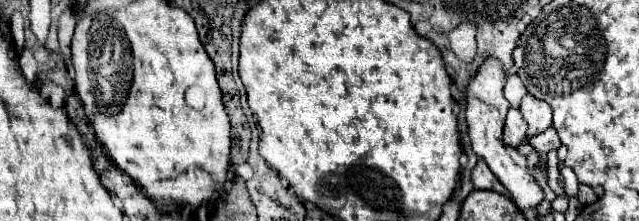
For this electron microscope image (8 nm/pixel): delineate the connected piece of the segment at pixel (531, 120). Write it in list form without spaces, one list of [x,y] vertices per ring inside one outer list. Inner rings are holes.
[[[525,95],[519,111],[523,115],[523,119],[527,121],[529,129],[527,129],[527,137],[537,135],[539,131],[545,131],[551,127],[551,107],[549,103],[543,103],[541,99],[535,99],[533,95]]]

